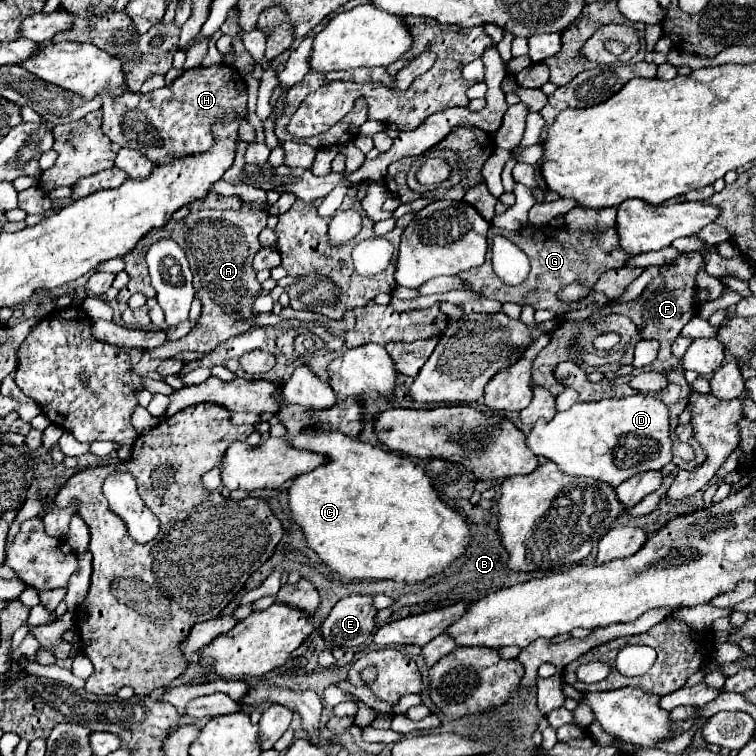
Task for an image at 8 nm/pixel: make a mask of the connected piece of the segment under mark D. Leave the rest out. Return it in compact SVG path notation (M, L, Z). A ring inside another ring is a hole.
M633 394L627 398L611 398L599 402L577 402L567 412L557 412L553 420L537 420L533 430L525 438L527 448L559 466L569 476L587 476L611 486L621 484L637 472L661 470L671 462L671 440L669 440L669 412L665 404L653 396Z

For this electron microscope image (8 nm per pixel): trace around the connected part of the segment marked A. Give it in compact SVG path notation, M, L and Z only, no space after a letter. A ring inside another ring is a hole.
M241 204L239 210L201 210L199 220L193 220L193 226L187 224L187 220L169 220L163 228L155 228L155 232L147 232L143 240L135 246L135 252L127 252L127 256L121 256L125 262L125 270L129 272L131 280L129 284L119 292L117 304L127 304L129 298L137 292L145 294L147 298L155 298L156 291L151 285L151 280L143 254L145 250L159 238L173 238L187 254L191 272L195 276L195 296L203 304L203 312L195 324L195 328L183 336L177 342L165 342L159 348L145 350L153 358L171 358L179 352L211 352L219 344L227 342L233 336L239 336L247 332L251 326L269 326L277 324L281 320L297 319L305 322L311 320L311 312L305 310L293 310L291 306L285 308L285 314L257 314L257 322L247 322L247 318L253 314L253 310L247 310L245 320L241 322L241 308L253 306L253 294L261 288L261 284L255 278L255 270L251 268L251 260L255 252L261 248L259 244L259 232L267 224L267 212L253 210L249 204Z

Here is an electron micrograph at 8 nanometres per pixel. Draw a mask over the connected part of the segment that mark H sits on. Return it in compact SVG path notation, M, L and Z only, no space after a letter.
M217 64L217 66L209 66L209 68L199 66L199 68L185 70L185 74L181 74L173 84L153 90L149 94L127 90L119 98L111 98L109 94L101 94L101 98L103 98L103 108L101 108L103 110L103 132L107 134L107 138L111 142L119 144L121 148L127 146L127 148L139 150L143 156L147 156L157 166L171 164L173 160L207 152L207 148L211 148L215 144L213 126L217 122L231 124L231 120L239 120L239 140L245 140L245 142L255 140L255 130L245 120L247 118L245 80L241 78L241 74L235 68L231 68L227 64Z

